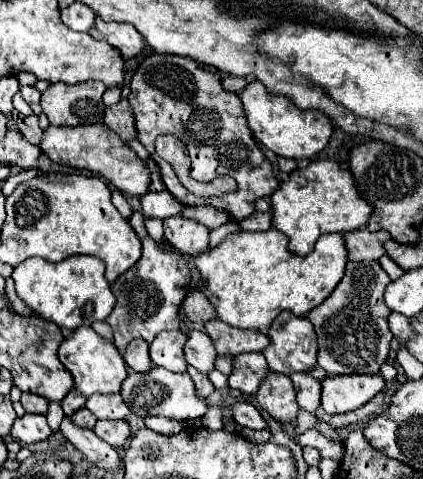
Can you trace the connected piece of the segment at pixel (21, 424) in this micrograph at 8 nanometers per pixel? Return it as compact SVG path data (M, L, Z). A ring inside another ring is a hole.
M26 413L22 419L16 419L12 425L12 437L14 441L22 445L46 441L50 437L52 429L46 423L46 415L30 415Z

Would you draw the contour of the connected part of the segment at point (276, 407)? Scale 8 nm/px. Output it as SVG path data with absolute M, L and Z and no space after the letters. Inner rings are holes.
M270 371L256 393L256 401L276 421L284 421L284 423L296 421L300 407L296 403L294 385L288 375Z

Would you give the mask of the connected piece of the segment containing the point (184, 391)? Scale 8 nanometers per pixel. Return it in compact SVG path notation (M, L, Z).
M154 365L148 373L130 373L124 381L122 397L132 413L140 417L148 415L162 415L168 419L200 419L206 413L206 399L196 393L196 387L188 373L174 373L164 367Z

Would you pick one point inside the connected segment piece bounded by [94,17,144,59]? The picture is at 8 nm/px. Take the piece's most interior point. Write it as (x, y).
(124, 37)

